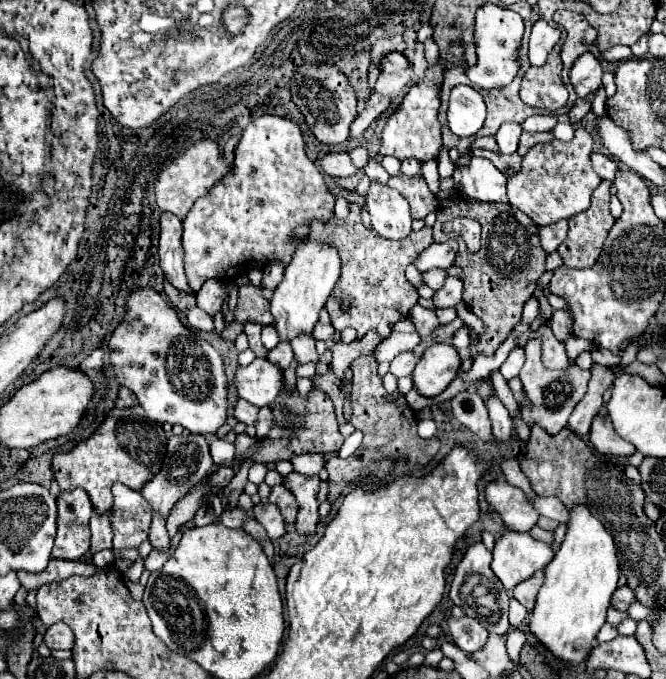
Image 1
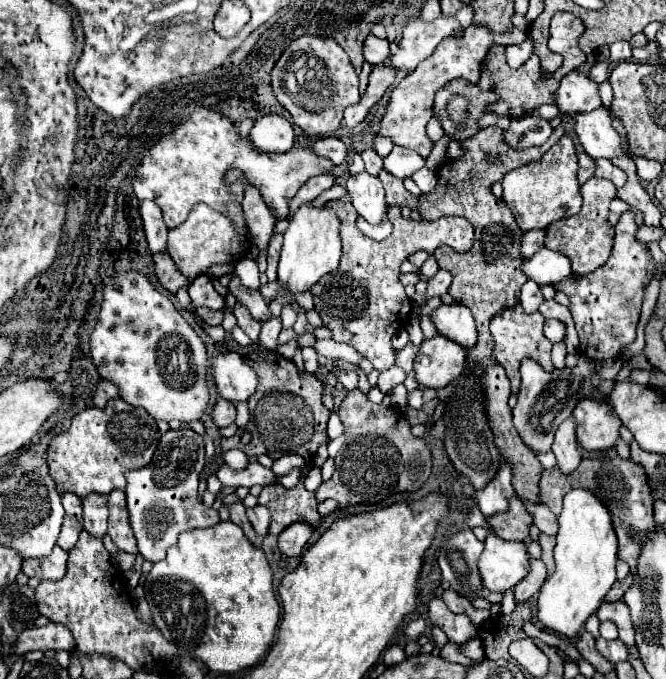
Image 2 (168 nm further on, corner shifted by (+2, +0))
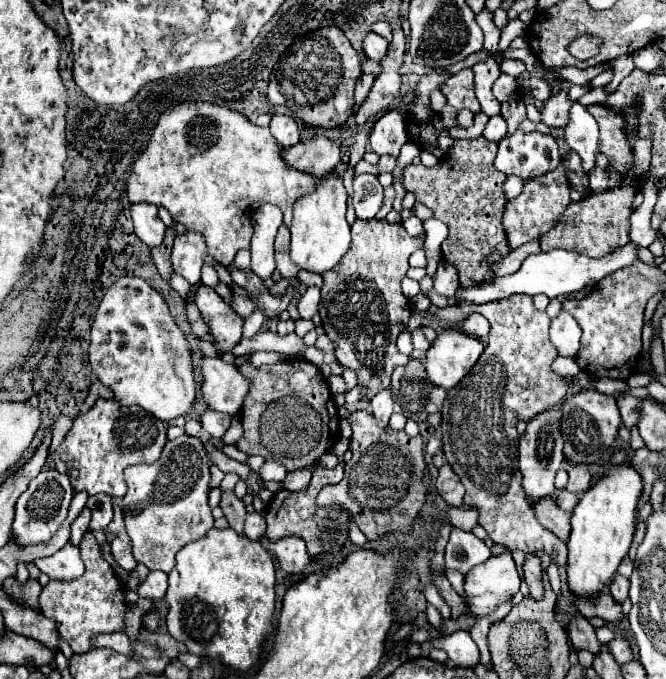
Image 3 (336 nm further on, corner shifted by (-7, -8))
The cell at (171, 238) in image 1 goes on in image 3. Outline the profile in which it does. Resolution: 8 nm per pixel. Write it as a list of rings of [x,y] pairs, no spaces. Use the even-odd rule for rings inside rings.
[[[131,204],[131,218],[135,224],[135,234],[147,246],[159,246],[165,236],[165,224],[157,216],[157,206],[153,204]]]

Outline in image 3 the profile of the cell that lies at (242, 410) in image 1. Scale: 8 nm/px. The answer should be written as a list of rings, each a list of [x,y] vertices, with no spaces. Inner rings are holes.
[[[205,410],[199,422],[201,422],[203,430],[207,430],[211,434],[213,440],[219,440],[227,432],[227,428],[231,424],[231,416],[215,412],[215,410]]]

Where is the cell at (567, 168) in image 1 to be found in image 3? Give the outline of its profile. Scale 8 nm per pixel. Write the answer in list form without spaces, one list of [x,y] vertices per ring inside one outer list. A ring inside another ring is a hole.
[[[559,164],[551,174],[527,180],[523,192],[515,200],[509,200],[507,208],[503,212],[503,228],[507,234],[509,246],[517,248],[517,246],[527,244],[531,240],[537,240],[541,234],[551,230],[557,224],[561,212],[571,204],[569,192],[571,192],[571,186],[565,176],[563,164]]]

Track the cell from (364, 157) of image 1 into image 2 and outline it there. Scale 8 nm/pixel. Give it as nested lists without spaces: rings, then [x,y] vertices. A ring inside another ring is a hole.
[[[328,136],[328,138],[318,138],[314,144],[312,144],[312,150],[316,152],[316,154],[320,154],[320,156],[326,156],[326,158],[330,158],[332,162],[336,162],[336,164],[346,164],[346,156],[348,156],[348,146],[342,142],[342,140],[338,140],[338,138],[332,138],[332,136]]]

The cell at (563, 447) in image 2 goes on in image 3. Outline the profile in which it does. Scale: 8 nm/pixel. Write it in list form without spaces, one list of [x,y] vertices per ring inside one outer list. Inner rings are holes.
[[[565,466],[565,470],[569,472],[569,482],[567,482],[567,490],[573,494],[583,494],[585,490],[589,490],[591,486],[591,474],[587,470],[587,466]]]

